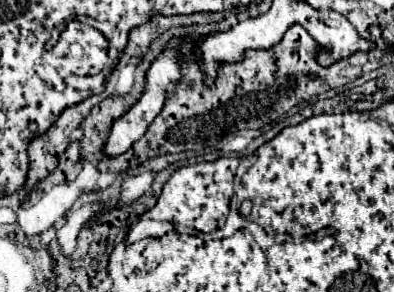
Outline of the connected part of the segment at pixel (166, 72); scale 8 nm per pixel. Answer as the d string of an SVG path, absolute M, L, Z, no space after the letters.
M170 40L170 46L168 50L150 66L148 70L148 76L146 76L146 90L140 98L138 104L134 104L122 118L114 120L114 126L112 126L112 132L108 136L108 142L106 142L106 154L108 156L118 156L122 152L126 152L128 148L132 148L132 144L136 140L140 140L146 132L146 128L150 126L150 122L160 114L162 106L164 106L164 100L166 100L166 86L170 82L176 82L180 78L180 70L178 70L178 44L180 40Z

